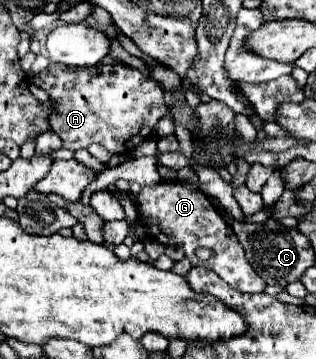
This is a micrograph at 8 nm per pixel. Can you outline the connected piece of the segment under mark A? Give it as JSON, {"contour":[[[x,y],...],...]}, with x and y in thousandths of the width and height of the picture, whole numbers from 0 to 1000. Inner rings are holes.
{"contour":[[[348,153],[297,187],[158,181],[104,212],[101,234],[139,248],[177,292],[158,354],[196,382],[203,409],[228,421],[316,398],[367,432],[405,426],[456,393],[481,370],[494,337],[532,315],[513,248],[437,192]]]}

